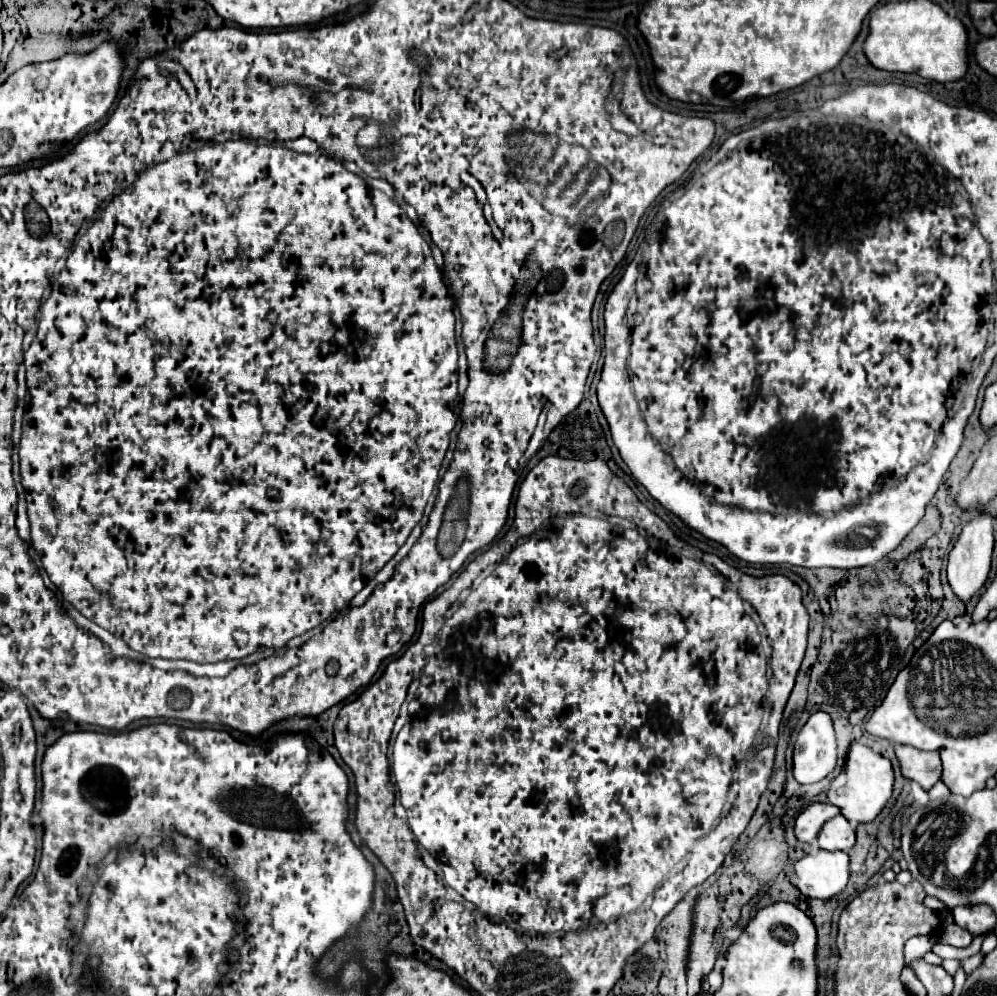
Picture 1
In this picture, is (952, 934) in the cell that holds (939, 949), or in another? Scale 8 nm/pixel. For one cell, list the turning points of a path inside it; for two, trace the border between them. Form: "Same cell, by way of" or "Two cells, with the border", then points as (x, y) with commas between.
Two cells, with the border (938, 941), (945, 945), (951, 945), (957, 948), (966, 948), (972, 943), (974, 937)

